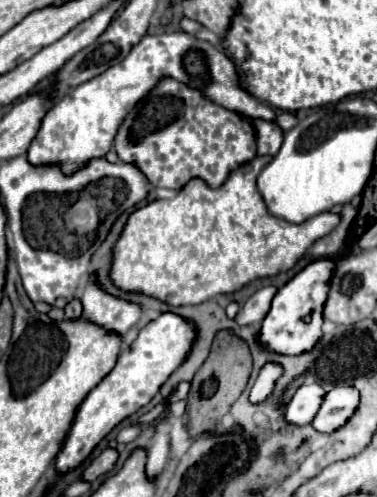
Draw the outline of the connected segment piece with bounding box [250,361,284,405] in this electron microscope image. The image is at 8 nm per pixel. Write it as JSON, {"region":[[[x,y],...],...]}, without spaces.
{"region":[[[268,361],[268,363],[260,369],[260,373],[258,373],[258,377],[256,377],[256,383],[254,383],[252,391],[250,391],[250,401],[252,401],[254,405],[264,403],[264,401],[272,395],[274,385],[276,385],[276,381],[282,377],[282,373],[284,373],[284,369],[282,369],[280,363]]]}

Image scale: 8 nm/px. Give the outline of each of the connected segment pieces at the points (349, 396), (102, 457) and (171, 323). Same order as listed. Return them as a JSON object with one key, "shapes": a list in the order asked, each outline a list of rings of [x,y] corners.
{"shapes":[[[[336,387],[332,389],[318,415],[314,417],[312,425],[322,433],[332,433],[336,429],[340,429],[358,409],[360,403],[360,393],[356,387]]],[[[104,449],[98,457],[94,457],[90,461],[90,465],[84,469],[82,473],[82,479],[84,481],[94,481],[96,477],[104,475],[106,471],[110,471],[114,465],[116,465],[116,459],[118,459],[118,453],[114,449]]],[[[162,313],[158,319],[150,321],[136,341],[120,353],[116,367],[88,393],[84,403],[80,405],[74,425],[64,441],[64,449],[56,457],[56,467],[60,473],[66,473],[78,467],[92,449],[108,435],[122,419],[150,403],[150,399],[158,393],[160,385],[186,361],[196,343],[198,329],[192,321],[176,315],[176,313]]]]}

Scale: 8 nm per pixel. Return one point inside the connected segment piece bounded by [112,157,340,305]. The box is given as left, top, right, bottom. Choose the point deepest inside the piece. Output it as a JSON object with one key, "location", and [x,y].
{"location":[186,250]}

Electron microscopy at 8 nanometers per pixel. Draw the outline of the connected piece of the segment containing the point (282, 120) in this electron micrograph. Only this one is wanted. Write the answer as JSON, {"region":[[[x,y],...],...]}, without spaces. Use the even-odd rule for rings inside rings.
{"region":[[[276,113],[276,119],[274,119],[274,123],[286,133],[286,131],[290,131],[294,125],[297,125],[298,119],[294,117],[293,113]]]}

